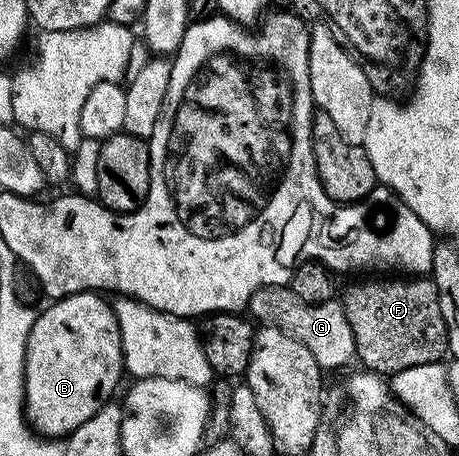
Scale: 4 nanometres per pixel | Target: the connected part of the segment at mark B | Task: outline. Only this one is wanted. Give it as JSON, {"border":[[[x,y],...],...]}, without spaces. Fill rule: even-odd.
{"border":[[[81,291],[53,300],[46,305],[50,307],[35,314],[26,346],[26,422],[43,437],[68,436],[115,398],[114,390],[124,379],[120,325],[113,306],[102,298],[101,294],[93,291]]]}

